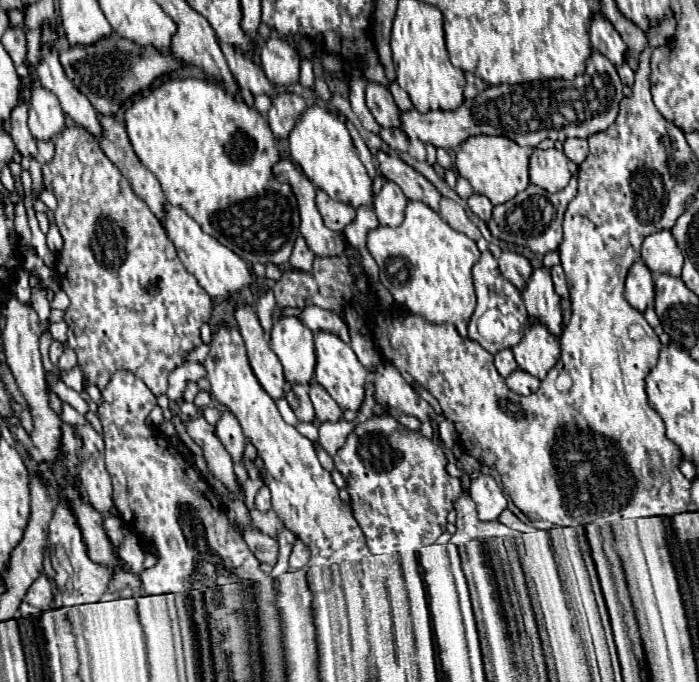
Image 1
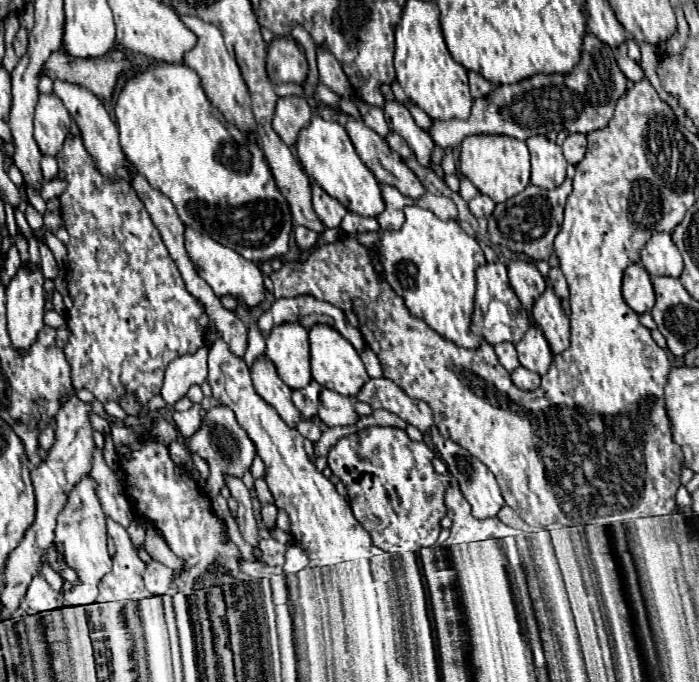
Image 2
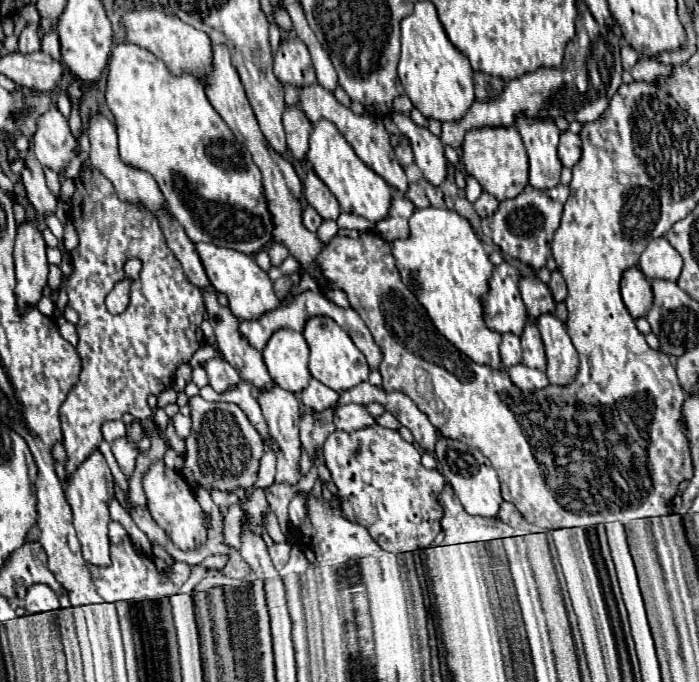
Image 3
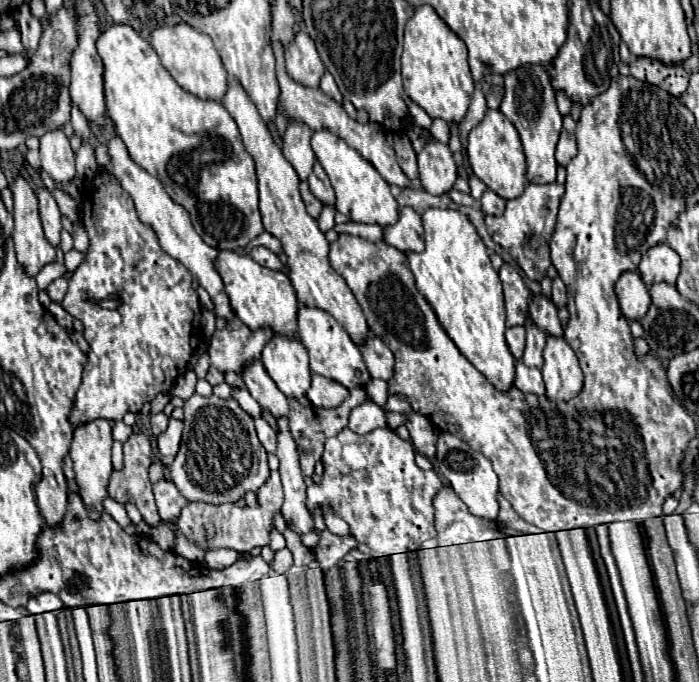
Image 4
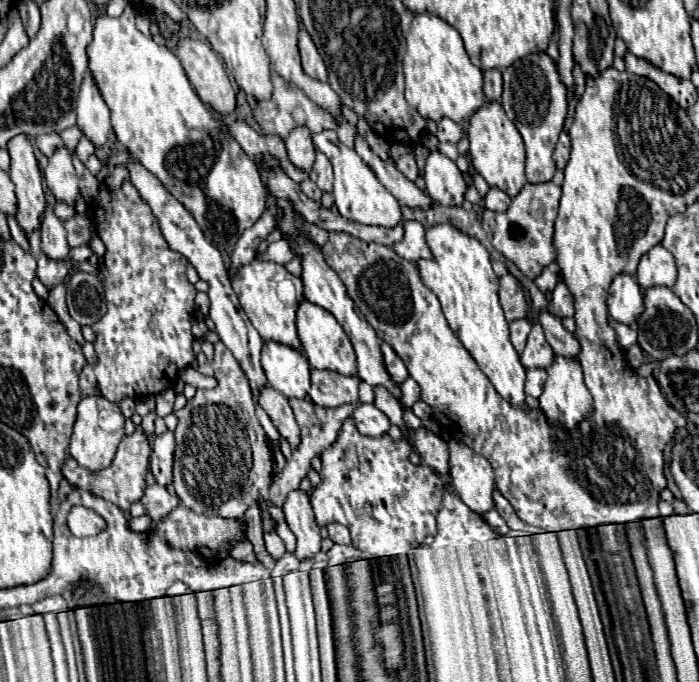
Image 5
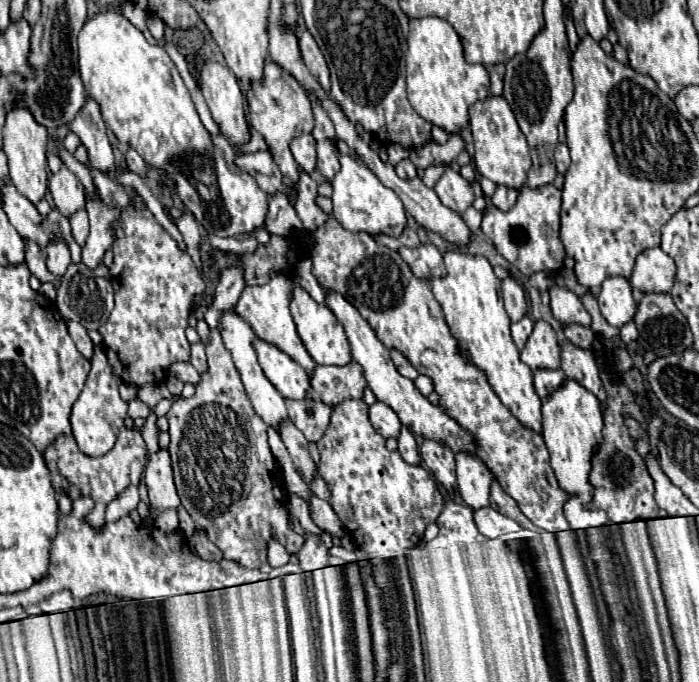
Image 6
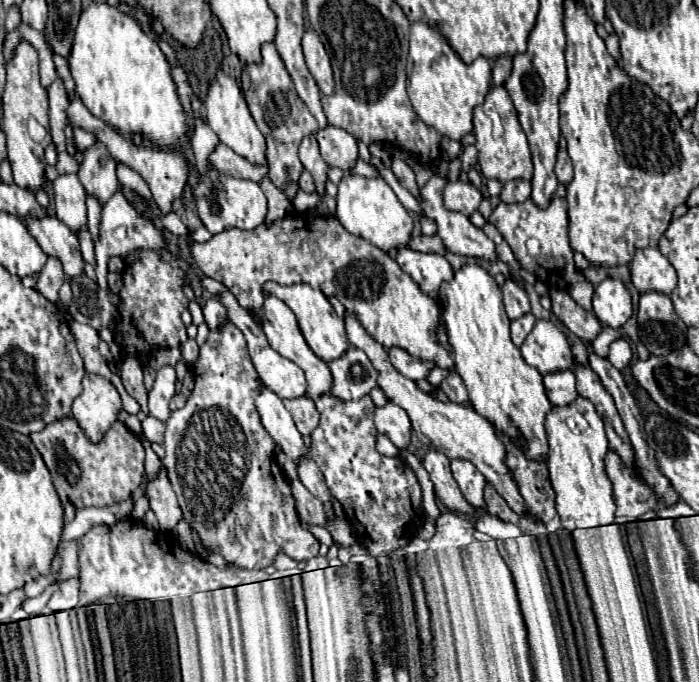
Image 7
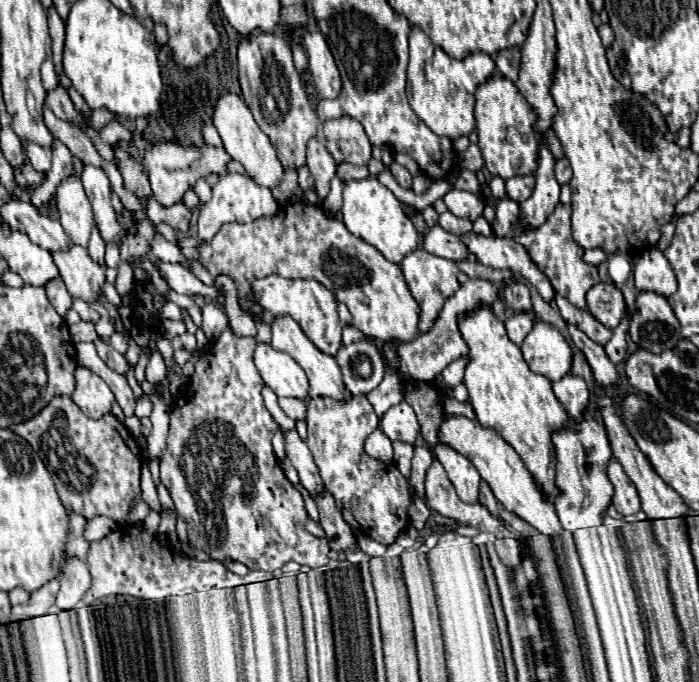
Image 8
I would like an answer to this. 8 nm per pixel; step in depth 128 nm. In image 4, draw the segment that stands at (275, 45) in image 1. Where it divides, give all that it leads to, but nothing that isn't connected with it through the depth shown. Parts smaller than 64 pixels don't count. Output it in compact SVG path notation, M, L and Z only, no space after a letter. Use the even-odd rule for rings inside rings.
M298 32L294 42L286 50L286 70L288 76L304 86L318 88L324 74L324 64L316 52L312 38L304 32Z

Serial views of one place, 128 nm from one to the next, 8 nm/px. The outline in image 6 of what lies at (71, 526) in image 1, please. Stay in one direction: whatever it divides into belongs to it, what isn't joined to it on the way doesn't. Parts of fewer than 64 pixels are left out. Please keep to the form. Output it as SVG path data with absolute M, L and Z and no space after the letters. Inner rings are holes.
M96 346L92 358L92 370L88 374L82 394L72 406L72 416L70 416L72 434L76 436L80 450L88 456L102 456L104 452L108 452L116 442L116 432L124 426L126 410L128 410L128 402L124 402L118 394L118 378L114 376L108 364L106 352L102 346Z

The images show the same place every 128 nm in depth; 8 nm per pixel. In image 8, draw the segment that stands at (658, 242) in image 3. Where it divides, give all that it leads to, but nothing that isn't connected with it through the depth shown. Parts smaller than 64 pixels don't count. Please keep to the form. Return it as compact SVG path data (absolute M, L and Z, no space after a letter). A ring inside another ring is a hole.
M646 248L636 258L638 260L634 262L634 282L638 290L654 292L664 298L676 292L676 274L658 248Z

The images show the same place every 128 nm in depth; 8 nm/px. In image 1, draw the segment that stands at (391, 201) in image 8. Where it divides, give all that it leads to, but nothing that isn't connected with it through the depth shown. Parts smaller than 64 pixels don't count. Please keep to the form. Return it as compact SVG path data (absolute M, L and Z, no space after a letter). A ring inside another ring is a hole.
M310 106L302 116L296 128L290 134L290 156L302 168L302 172L324 190L332 200L346 202L354 208L374 204L372 178L368 176L364 164L358 158L358 152L352 144L348 128L330 114L324 106Z

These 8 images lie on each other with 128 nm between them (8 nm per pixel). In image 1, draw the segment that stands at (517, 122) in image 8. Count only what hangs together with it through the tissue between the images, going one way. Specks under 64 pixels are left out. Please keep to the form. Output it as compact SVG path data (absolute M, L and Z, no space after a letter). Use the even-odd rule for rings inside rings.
M472 136L456 154L456 170L470 182L474 192L488 196L492 204L504 204L530 184L528 156L530 148L522 148L506 136Z

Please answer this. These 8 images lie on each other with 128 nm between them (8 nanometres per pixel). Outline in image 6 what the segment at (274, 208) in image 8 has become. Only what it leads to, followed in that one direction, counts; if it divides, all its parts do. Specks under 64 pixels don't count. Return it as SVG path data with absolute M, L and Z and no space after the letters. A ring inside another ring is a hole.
M98 12L80 30L78 60L86 94L98 102L106 126L120 142L134 146L148 164L174 182L184 206L208 232L240 236L264 224L268 196L252 176L232 168L214 146L164 48L148 44L142 32L122 14Z

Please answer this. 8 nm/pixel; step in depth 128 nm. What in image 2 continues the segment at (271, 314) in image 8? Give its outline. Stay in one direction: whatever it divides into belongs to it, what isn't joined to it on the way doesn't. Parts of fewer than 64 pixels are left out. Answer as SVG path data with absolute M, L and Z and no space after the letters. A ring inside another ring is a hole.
M316 324L308 330L308 340L310 340L310 364L312 364L312 378L322 384L324 388L330 388L342 396L350 396L354 398L356 392L360 392L360 388L370 380L364 364L358 356L358 352L354 350L354 346L334 328L326 326L326 324Z

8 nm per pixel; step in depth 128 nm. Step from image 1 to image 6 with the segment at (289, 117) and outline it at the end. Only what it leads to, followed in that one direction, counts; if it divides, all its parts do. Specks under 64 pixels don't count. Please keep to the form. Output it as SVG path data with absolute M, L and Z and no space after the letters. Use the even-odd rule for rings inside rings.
M312 134L296 136L290 144L290 150L304 172L314 172L314 168L316 168L316 140L312 138Z

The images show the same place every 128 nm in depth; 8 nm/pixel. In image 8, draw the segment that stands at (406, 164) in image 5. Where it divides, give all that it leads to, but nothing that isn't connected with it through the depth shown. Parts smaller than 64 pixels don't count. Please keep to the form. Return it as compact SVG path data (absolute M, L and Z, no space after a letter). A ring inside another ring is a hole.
M392 162L392 164L390 164L390 172L392 172L392 176L396 178L396 182L398 182L402 188L406 188L406 190L412 188L412 176L410 176L410 172L408 172L404 166Z

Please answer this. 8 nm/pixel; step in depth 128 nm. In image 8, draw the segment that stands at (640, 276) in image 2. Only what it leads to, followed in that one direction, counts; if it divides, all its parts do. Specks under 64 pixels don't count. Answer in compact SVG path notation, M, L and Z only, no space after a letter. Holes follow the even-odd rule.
M594 284L586 292L586 302L588 302L588 312L602 322L606 328L616 328L624 316L626 302L622 292L614 284Z

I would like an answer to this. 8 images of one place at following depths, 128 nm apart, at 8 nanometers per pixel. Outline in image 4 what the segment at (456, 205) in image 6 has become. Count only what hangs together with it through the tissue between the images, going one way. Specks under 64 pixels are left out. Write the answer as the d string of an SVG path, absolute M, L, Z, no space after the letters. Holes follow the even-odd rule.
M432 140L418 154L420 180L426 192L434 196L448 194L456 182L456 164L446 144Z

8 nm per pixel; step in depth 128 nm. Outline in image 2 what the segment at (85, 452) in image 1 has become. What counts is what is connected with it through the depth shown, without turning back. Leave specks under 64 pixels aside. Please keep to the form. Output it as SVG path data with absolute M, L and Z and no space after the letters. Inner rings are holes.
M96 448L94 452L94 462L92 462L92 470L90 476L96 480L98 484L98 498L100 504L106 512L108 518L120 522L122 526L130 526L132 522L132 508L128 504L128 498L124 494L124 488L120 484L120 480L116 478L116 472L112 472L102 456L102 450Z

